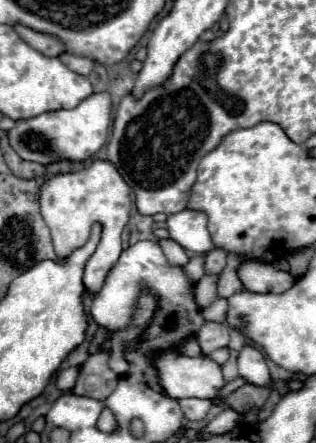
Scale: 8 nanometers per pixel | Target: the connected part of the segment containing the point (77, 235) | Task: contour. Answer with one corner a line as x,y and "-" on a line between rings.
92,160
84,170
70,170
70,172
46,178
44,184
40,186
38,202
40,202
40,214
52,232
54,250
56,250
58,258
66,258
74,248
80,248
86,244
92,222
102,224
102,228
104,228
102,240
84,268
86,290
98,292
104,284
104,278
108,276
108,270
118,262
118,258
122,254
120,234
122,234
124,226
128,224
130,186
118,174
118,170
116,170
116,166
112,166
112,162

